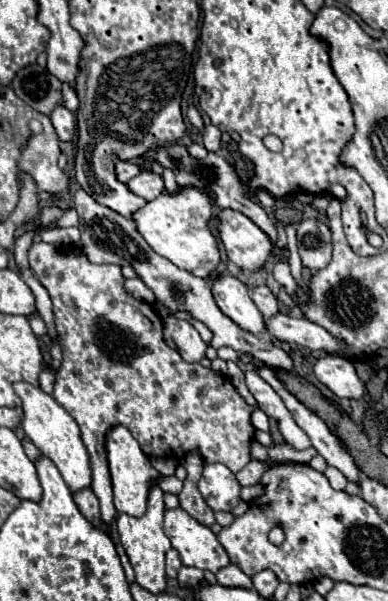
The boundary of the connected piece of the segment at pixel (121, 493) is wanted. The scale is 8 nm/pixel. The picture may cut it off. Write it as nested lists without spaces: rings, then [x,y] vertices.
[[[113,426],[105,436],[105,448],[107,448],[107,460],[109,460],[109,472],[111,472],[111,484],[113,484],[113,504],[117,512],[125,512],[131,516],[141,516],[147,506],[149,488],[153,484],[159,484],[163,492],[179,494],[183,490],[183,482],[175,476],[161,476],[153,466],[151,460],[141,452],[137,440],[131,436],[131,432],[125,426]]]

